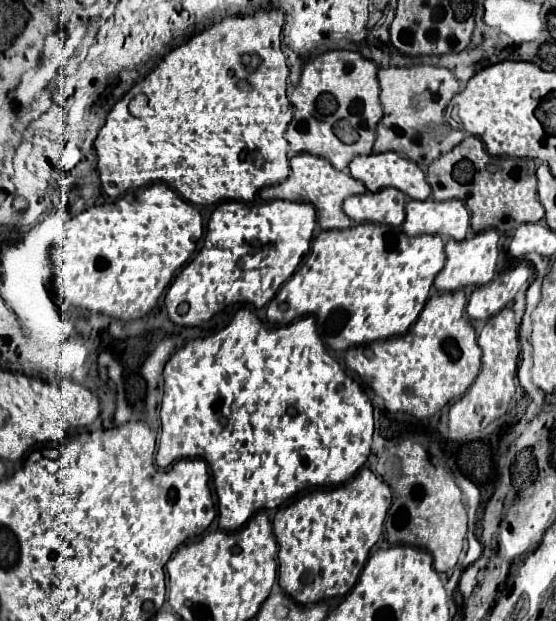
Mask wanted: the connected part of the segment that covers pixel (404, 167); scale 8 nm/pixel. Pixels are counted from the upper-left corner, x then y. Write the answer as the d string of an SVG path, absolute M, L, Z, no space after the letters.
M394 151L372 153L366 157L354 157L348 165L350 175L366 185L368 191L378 193L380 189L394 187L406 193L410 199L426 201L430 197L430 185L426 175L414 165L406 161L402 155Z

